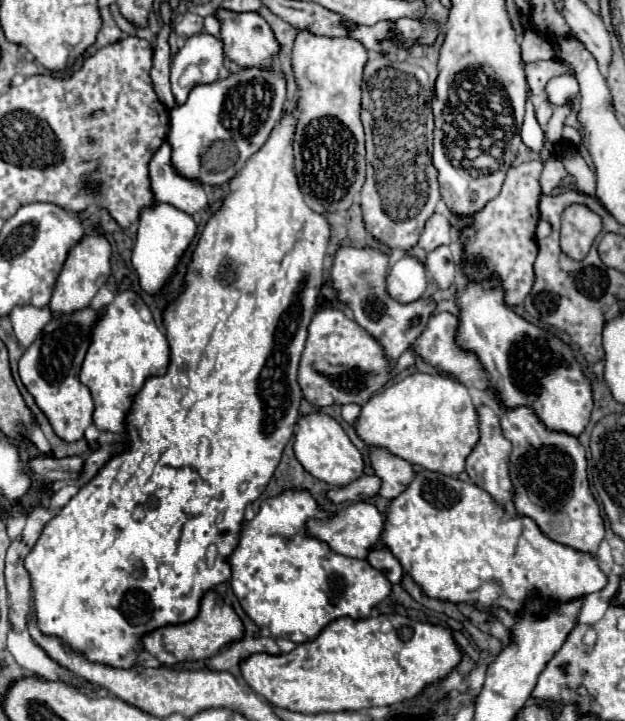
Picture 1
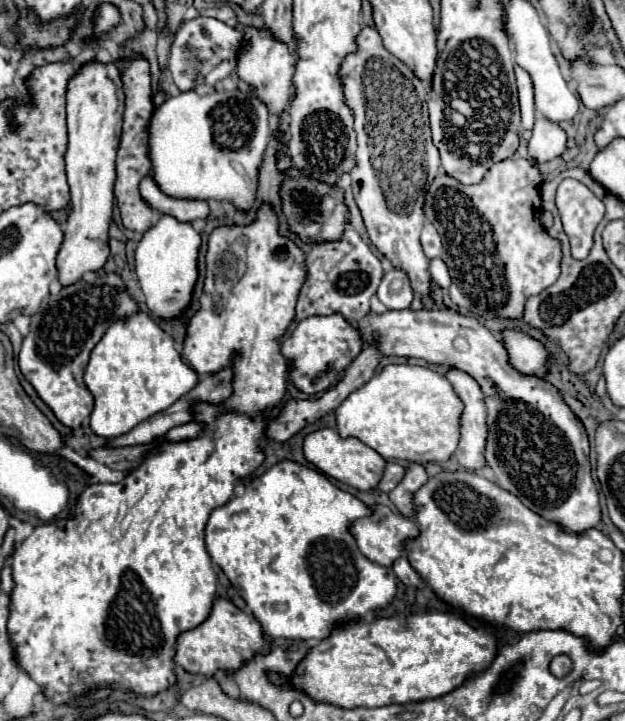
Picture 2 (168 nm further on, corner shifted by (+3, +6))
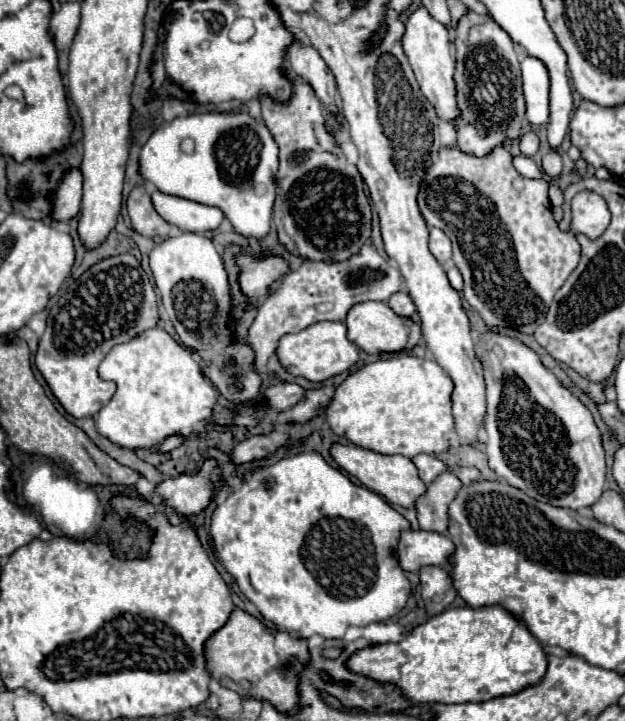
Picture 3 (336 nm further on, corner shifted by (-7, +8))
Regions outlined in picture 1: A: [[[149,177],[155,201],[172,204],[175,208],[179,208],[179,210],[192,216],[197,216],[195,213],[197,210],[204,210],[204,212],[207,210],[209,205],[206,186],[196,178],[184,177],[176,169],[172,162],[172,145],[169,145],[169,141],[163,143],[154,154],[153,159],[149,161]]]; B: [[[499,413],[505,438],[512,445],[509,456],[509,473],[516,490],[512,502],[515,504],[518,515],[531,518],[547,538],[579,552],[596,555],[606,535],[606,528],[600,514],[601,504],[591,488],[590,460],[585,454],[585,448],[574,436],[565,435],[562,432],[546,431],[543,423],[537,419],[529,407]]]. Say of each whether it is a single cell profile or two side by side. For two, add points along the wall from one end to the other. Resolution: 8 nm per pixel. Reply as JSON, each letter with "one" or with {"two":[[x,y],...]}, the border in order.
{"A":"one","B":"one"}

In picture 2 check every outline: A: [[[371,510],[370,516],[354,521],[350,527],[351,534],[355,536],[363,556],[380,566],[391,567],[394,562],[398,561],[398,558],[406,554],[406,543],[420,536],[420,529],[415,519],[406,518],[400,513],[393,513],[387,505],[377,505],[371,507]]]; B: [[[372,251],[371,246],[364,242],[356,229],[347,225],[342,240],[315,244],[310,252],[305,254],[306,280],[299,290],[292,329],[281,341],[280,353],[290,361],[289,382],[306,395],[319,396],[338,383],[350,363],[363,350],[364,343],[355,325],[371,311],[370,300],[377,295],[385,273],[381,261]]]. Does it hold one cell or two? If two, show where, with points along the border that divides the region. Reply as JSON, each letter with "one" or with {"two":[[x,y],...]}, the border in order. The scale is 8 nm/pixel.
{"A":"one","B":{"two":[[354,326],[339,313],[329,313],[305,317],[292,328]]}}

